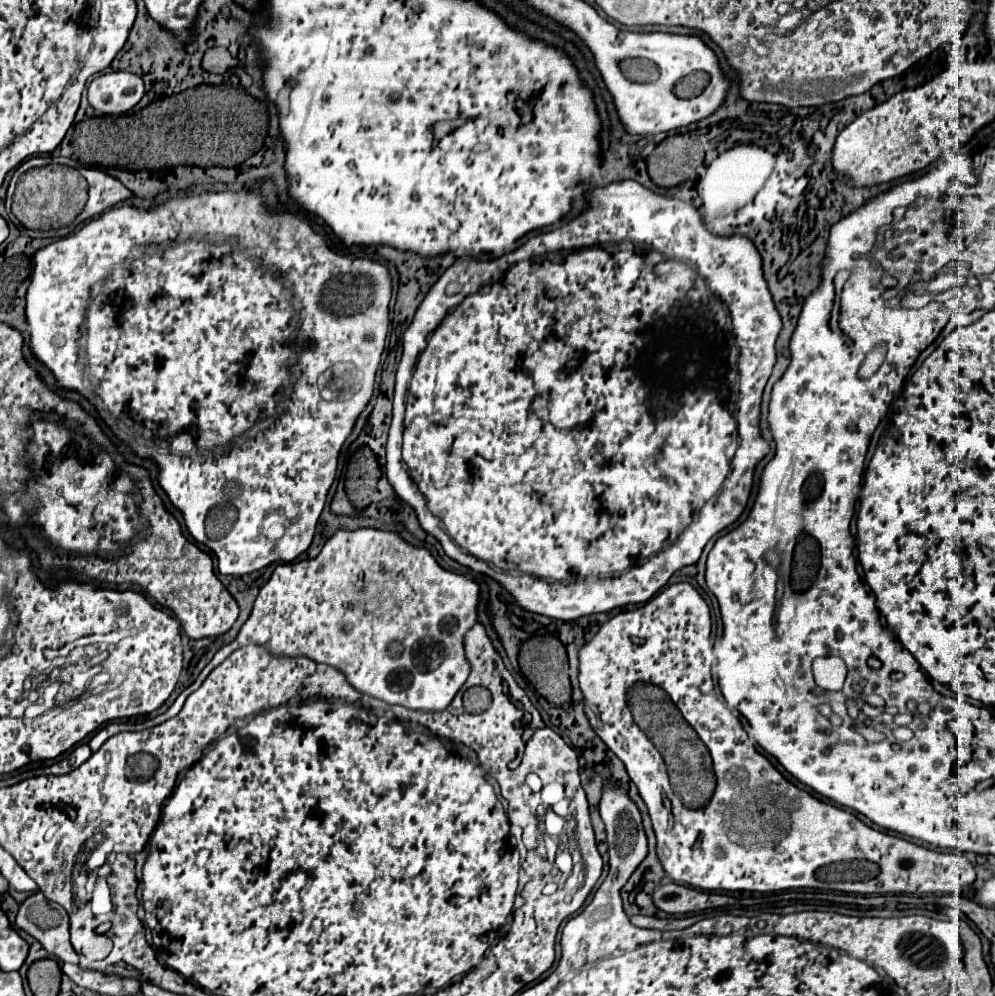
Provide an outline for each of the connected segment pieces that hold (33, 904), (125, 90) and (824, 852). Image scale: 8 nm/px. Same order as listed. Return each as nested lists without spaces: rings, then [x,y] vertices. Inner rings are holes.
[[[41,892],[29,896],[17,912],[17,928],[31,934],[59,962],[79,962],[69,942],[69,916],[57,904],[51,904]]]
[[[109,72],[97,76],[89,88],[89,104],[103,114],[125,114],[145,94],[143,80],[131,72]]]
[[[685,582],[671,584],[641,608],[613,616],[579,650],[579,688],[583,692],[585,716],[595,734],[625,764],[629,778],[639,788],[657,836],[657,858],[671,880],[701,890],[729,892],[779,892],[811,888],[862,895],[907,894],[937,898],[960,896],[969,884],[975,882],[975,868],[963,854],[923,848],[899,836],[869,828],[851,812],[817,800],[809,792],[785,780],[779,770],[755,750],[753,740],[745,732],[739,718],[717,698],[711,680],[711,660],[713,642],[709,606],[697,594],[697,590]],[[637,680],[661,686],[709,748],[713,770],[717,774],[717,794],[713,796],[713,802],[705,806],[705,810],[685,810],[681,799],[671,790],[667,767],[659,750],[655,750],[649,738],[633,722],[625,698],[627,688]]]

